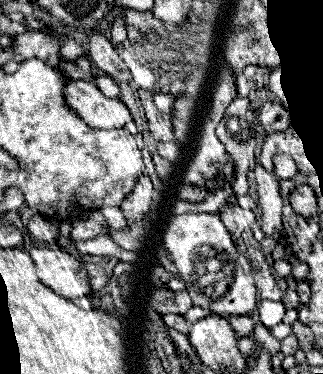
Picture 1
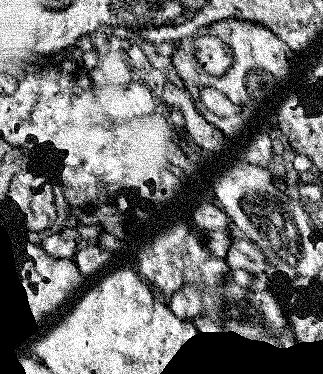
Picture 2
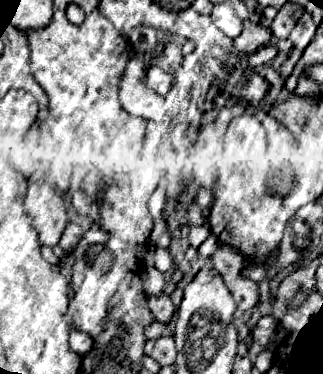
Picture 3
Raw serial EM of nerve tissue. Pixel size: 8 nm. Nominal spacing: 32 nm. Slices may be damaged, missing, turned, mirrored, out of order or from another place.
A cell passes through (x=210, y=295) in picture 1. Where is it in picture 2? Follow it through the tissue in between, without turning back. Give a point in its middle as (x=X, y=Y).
(x=274, y=221)

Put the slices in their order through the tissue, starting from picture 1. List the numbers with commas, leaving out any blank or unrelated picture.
1, 3, 2

